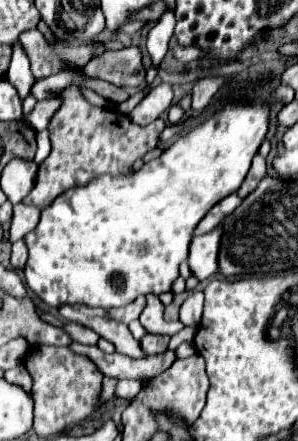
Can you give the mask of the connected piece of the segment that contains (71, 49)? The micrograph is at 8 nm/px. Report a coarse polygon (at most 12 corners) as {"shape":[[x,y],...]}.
{"shape":[[38,30],[18,42],[34,78],[56,74],[62,62],[86,66],[98,46],[121,50],[118,40],[50,44]]}

